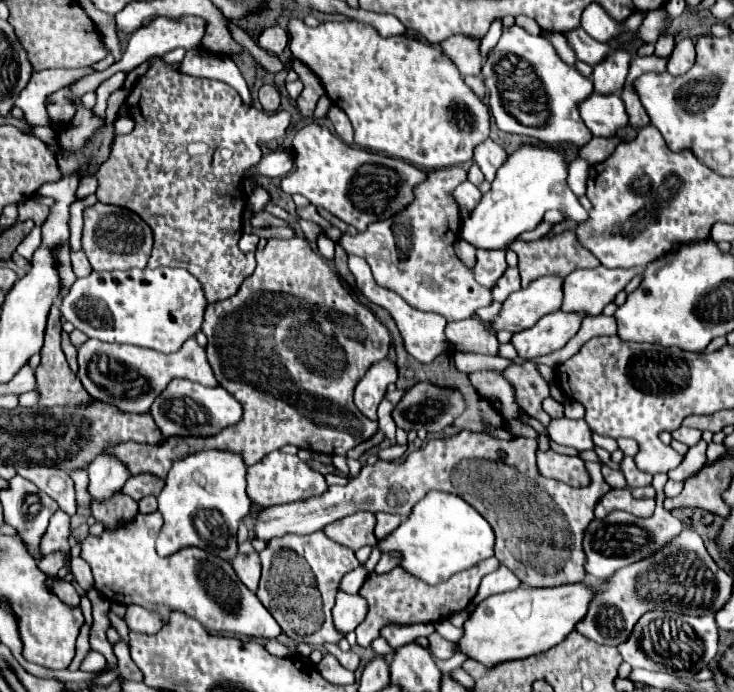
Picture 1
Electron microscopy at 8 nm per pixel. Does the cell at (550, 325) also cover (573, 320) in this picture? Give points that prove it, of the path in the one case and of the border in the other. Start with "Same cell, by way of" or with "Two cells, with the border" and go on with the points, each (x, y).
Same cell, by way of (561, 325)

